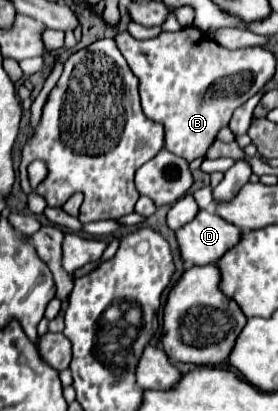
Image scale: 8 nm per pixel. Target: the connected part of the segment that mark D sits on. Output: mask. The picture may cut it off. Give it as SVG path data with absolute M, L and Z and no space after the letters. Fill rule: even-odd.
M200 211L194 221L176 231L176 237L185 268L189 269L194 265L216 263L230 247L238 245L242 231L216 213Z

